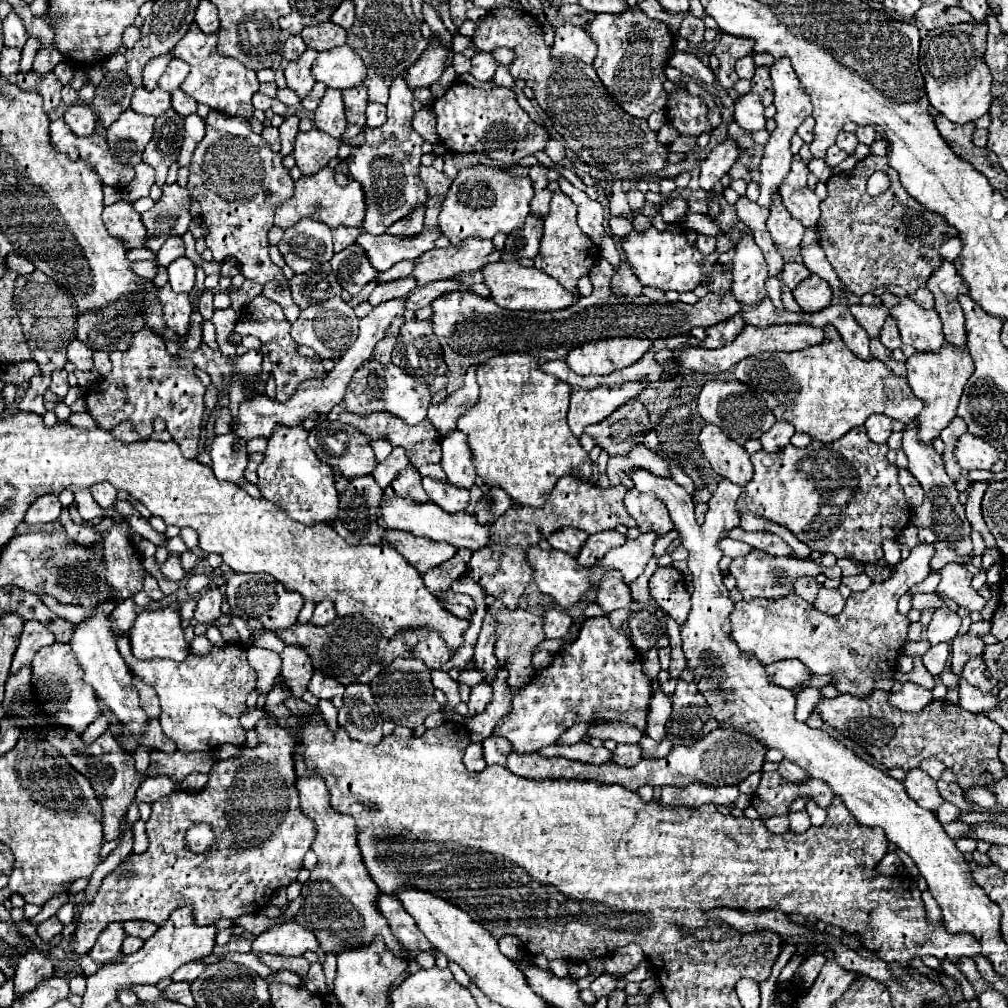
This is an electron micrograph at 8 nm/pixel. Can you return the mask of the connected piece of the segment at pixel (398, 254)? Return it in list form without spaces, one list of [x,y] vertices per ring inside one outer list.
[[[423,230],[417,238],[395,238],[389,234],[371,236],[361,232],[355,240],[355,244],[363,246],[363,252],[367,254],[371,266],[377,272],[389,270],[393,264],[401,260],[415,260],[419,254],[425,254],[427,250],[433,250],[433,242],[439,238],[439,230]]]

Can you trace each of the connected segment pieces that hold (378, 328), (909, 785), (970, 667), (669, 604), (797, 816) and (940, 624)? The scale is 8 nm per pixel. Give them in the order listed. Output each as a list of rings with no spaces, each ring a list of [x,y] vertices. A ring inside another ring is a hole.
[[[397,298],[397,300],[389,300],[389,302],[381,302],[379,306],[375,306],[365,318],[359,320],[359,336],[355,340],[355,344],[341,356],[341,360],[337,360],[335,368],[331,372],[327,372],[325,378],[319,380],[305,380],[303,384],[297,386],[295,394],[287,400],[287,402],[279,402],[275,398],[269,396],[257,396],[257,398],[247,398],[239,404],[239,412],[237,418],[231,424],[231,432],[239,434],[239,438],[243,440],[251,440],[251,438],[269,438],[275,432],[275,426],[305,426],[307,432],[311,432],[319,422],[323,422],[329,414],[329,410],[339,404],[345,396],[347,384],[351,382],[351,376],[355,374],[355,370],[359,370],[365,360],[373,354],[375,344],[385,336],[385,330],[389,328],[391,320],[395,316],[401,316],[405,310],[405,298]],[[313,412],[317,412],[321,418],[313,418]]]
[[[915,768],[915,770],[909,770],[905,780],[903,780],[903,786],[909,794],[911,800],[915,800],[921,808],[927,808],[927,810],[937,810],[941,804],[943,804],[943,798],[939,796],[939,792],[935,790],[935,780],[931,780],[923,770]]]
[[[975,656],[975,658],[969,658],[969,662],[965,664],[965,670],[963,670],[963,678],[973,684],[975,688],[979,688],[981,692],[989,692],[997,680],[991,678],[991,674],[987,672],[987,666],[983,662],[983,656]]]
[[[657,568],[649,580],[649,592],[653,600],[671,616],[679,626],[687,620],[691,608],[691,596],[685,588],[683,574],[675,568]]]
[[[789,812],[789,822],[793,832],[805,832],[811,826],[807,812]]]
[[[941,608],[933,614],[933,620],[927,628],[927,640],[931,644],[951,642],[951,638],[959,632],[959,626],[961,626],[961,618],[957,616],[957,612],[951,612],[949,608]]]

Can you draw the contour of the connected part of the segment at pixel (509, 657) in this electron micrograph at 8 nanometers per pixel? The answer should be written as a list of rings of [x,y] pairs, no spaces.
[[[497,600],[491,606],[487,606],[487,610],[497,620],[497,626],[495,626],[495,656],[501,662],[501,666],[509,672],[509,680],[507,680],[509,686],[519,690],[519,688],[527,686],[527,682],[531,682],[531,678],[535,676],[535,668],[531,664],[531,656],[533,656],[535,646],[545,640],[543,618],[531,614],[529,610],[521,610],[521,608],[507,610]]]

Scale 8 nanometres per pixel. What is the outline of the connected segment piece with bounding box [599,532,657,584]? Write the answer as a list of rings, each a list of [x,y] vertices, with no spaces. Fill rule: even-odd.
[[[655,532],[641,534],[635,540],[627,540],[623,546],[613,548],[609,554],[605,554],[603,560],[599,560],[601,568],[605,572],[619,570],[623,574],[623,582],[631,584],[635,578],[639,578],[653,556],[653,544],[657,540]]]

